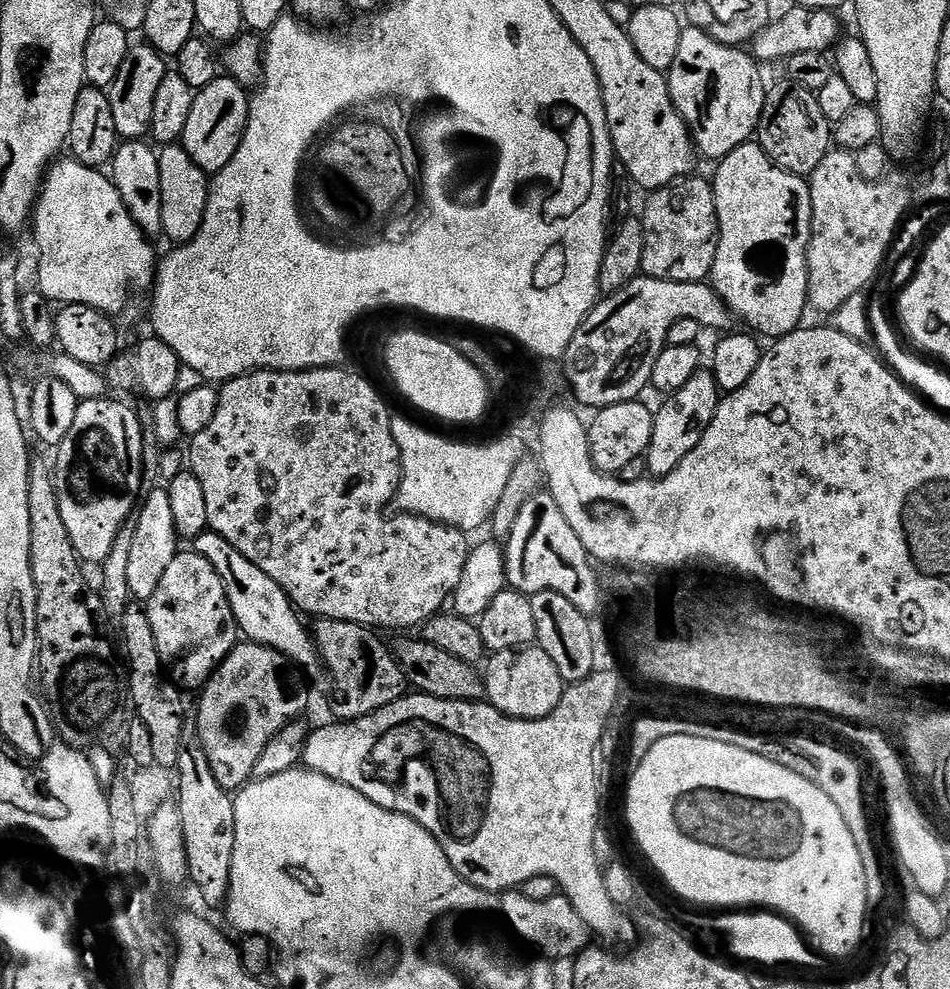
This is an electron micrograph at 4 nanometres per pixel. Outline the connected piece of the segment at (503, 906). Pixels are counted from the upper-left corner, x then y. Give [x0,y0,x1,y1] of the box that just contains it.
[498,890,590,961]

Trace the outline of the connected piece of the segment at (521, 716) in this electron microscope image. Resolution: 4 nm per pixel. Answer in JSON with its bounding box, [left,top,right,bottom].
[482,646,566,720]

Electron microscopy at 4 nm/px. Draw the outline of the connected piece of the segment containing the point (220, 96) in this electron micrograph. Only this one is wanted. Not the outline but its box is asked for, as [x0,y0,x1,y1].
[182,74,249,172]

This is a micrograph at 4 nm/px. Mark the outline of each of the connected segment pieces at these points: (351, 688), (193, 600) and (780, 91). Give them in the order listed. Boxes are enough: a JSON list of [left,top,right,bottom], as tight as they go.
[[314,619,406,721],[146,551,238,690],[756,80,834,178]]

